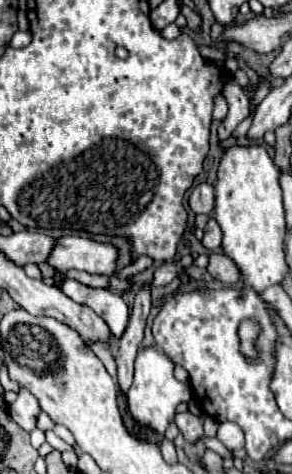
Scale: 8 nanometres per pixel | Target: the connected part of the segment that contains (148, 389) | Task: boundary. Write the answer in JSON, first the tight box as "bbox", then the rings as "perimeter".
{"bbox":[126,348,190,434],"perimeter":[[[142,348],[136,356],[136,372],[134,372],[134,384],[126,394],[128,400],[128,410],[132,414],[132,418],[146,426],[156,430],[158,434],[164,434],[166,428],[174,422],[174,414],[176,414],[176,406],[180,402],[190,400],[190,386],[182,384],[174,378],[172,374],[174,364],[170,362],[170,358],[158,350],[158,348]]]}

